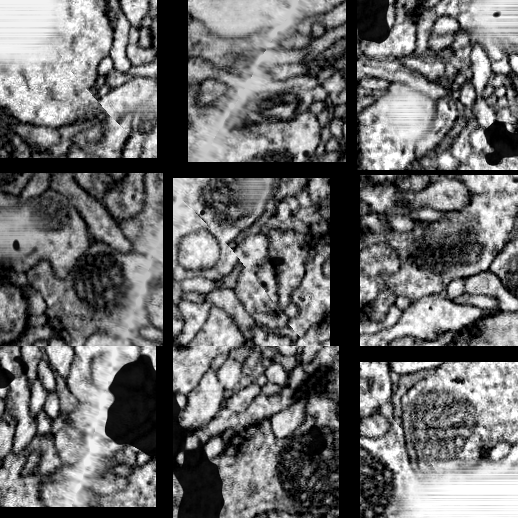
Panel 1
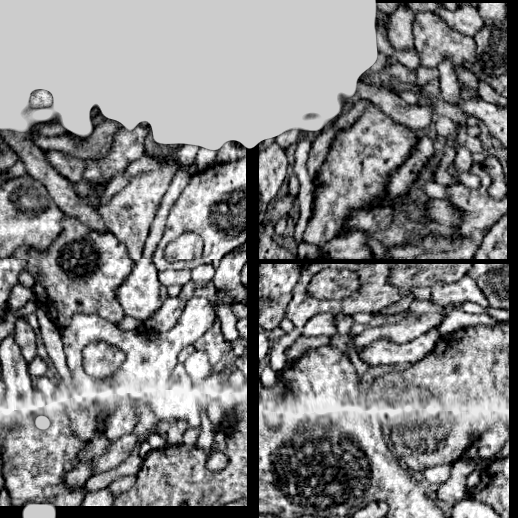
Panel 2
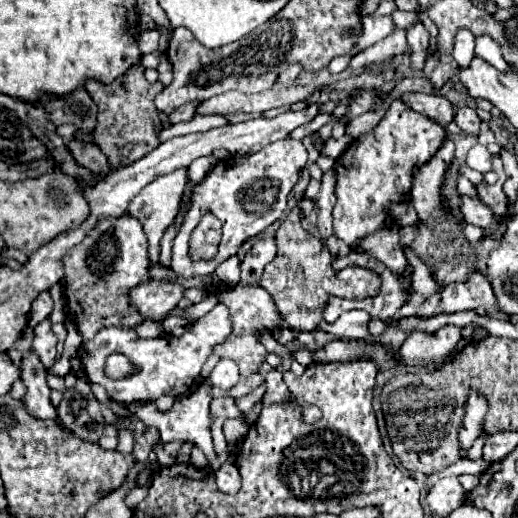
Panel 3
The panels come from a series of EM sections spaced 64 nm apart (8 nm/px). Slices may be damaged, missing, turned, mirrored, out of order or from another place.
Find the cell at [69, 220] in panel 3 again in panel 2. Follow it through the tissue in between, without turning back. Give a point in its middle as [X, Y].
[19, 212]

